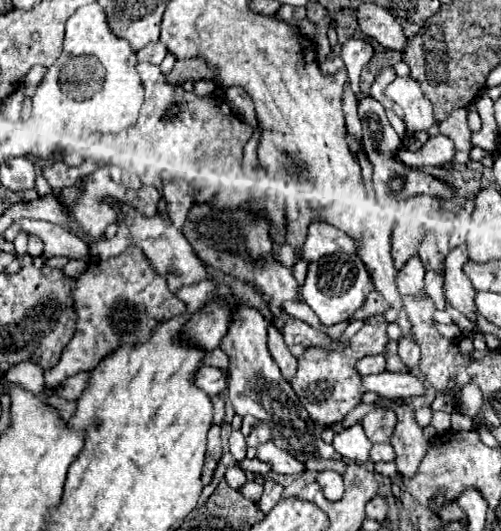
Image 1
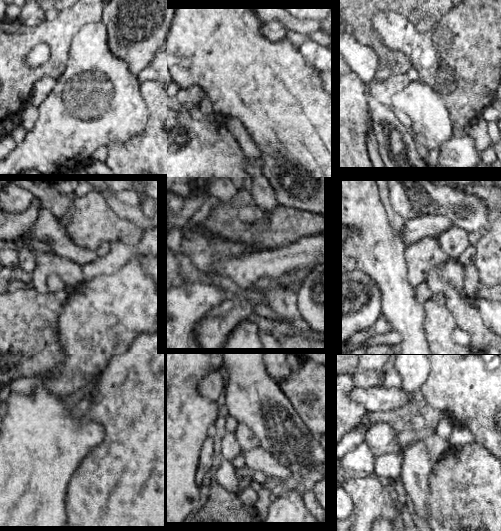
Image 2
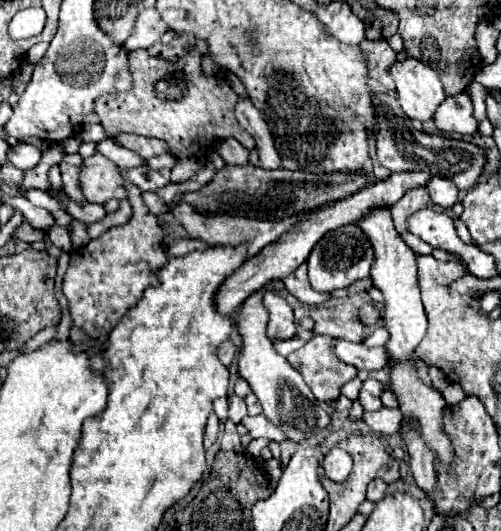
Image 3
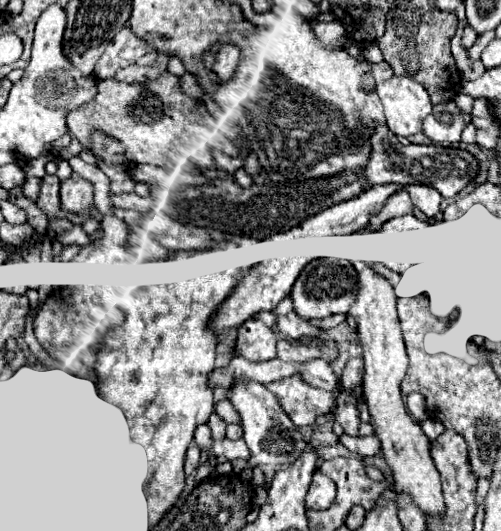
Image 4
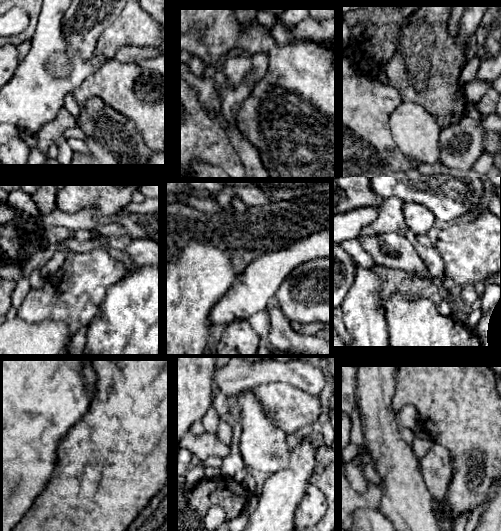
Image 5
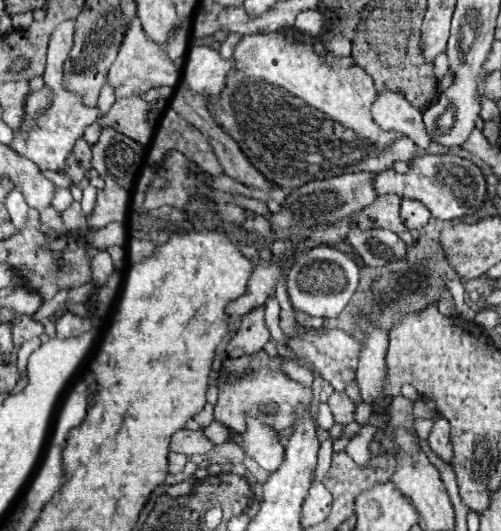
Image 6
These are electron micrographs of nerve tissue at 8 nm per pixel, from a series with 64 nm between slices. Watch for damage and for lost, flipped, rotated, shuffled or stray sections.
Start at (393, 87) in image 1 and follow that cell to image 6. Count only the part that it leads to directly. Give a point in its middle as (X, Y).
(392, 113)

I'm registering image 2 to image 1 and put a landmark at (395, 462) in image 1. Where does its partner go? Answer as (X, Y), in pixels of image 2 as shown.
(403, 477)

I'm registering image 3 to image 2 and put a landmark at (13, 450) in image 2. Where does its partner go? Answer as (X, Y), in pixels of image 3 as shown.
(15, 419)

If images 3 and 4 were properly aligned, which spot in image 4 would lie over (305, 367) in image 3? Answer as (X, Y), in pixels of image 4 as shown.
(286, 393)

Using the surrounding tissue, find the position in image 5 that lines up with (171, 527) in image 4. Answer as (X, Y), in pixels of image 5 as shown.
(151, 527)

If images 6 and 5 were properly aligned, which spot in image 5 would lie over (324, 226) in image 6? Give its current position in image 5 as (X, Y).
(322, 234)

